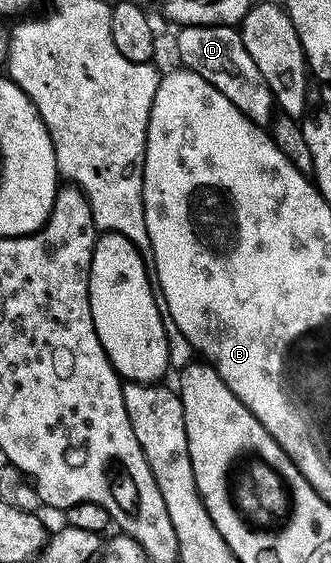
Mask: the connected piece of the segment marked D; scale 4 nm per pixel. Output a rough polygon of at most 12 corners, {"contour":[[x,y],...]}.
{"contour":[[180,27],[178,63],[241,114],[277,105],[238,27]]}

